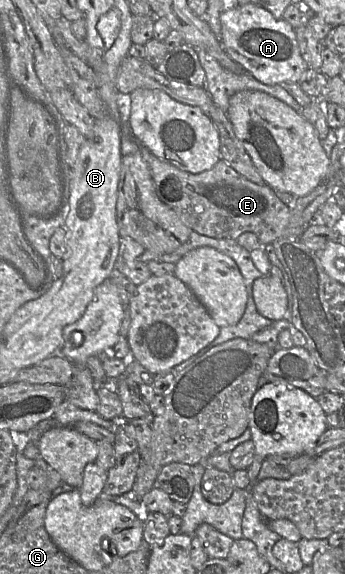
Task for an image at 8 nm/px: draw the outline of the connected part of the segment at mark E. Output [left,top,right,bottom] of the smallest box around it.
[140,146,307,245]

